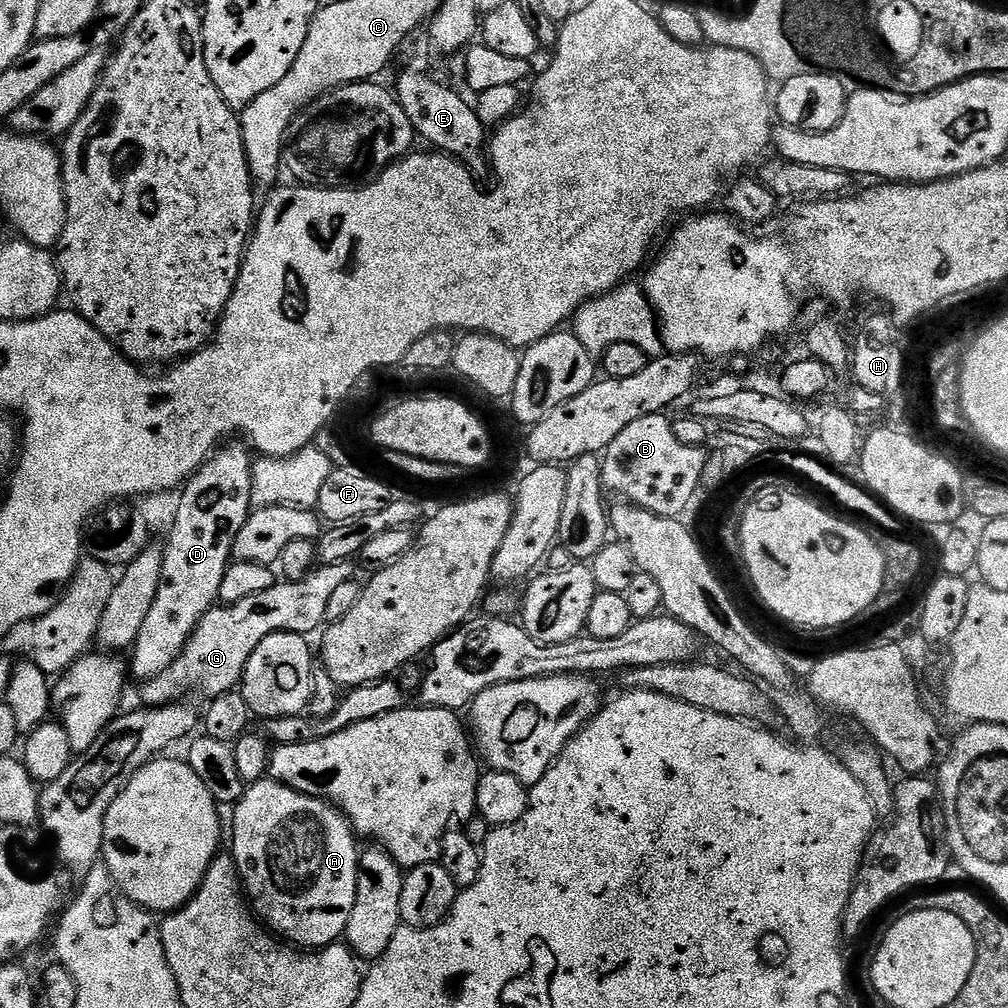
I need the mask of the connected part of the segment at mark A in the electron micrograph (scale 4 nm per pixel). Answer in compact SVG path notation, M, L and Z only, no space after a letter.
M271 778L247 785L234 811L230 855L236 860L242 887L250 897L255 915L289 945L319 950L337 943L344 936L356 905L362 851L361 845L356 845L358 837L344 813L326 800L307 796Z

